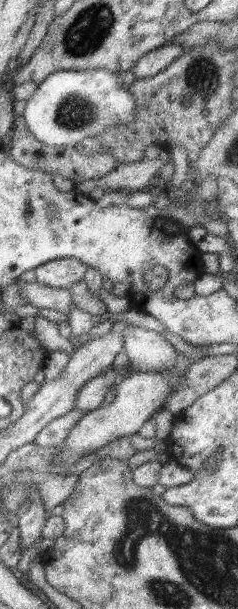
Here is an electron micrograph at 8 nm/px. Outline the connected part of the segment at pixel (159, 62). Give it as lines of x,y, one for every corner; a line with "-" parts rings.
164,44
153,48
150,52
146,52
129,70
136,79
154,76
164,70
168,64
174,62
184,52
184,48
179,44

